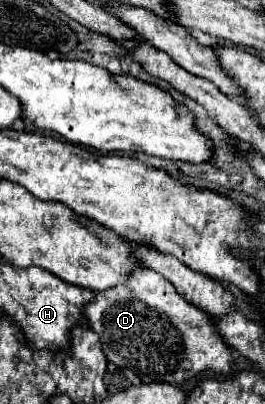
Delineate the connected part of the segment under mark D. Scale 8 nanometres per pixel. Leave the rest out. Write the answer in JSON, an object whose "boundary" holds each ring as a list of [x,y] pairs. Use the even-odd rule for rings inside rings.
{"boundary":[[[136,269],[134,275],[118,287],[106,289],[102,293],[96,293],[96,299],[84,307],[84,313],[92,325],[92,329],[98,333],[102,349],[108,357],[108,361],[132,369],[140,375],[142,383],[170,383],[170,385],[182,385],[186,379],[196,377],[204,371],[214,371],[218,375],[232,373],[234,357],[230,345],[222,339],[212,319],[198,307],[186,303],[166,281],[160,273],[150,269]]]}

